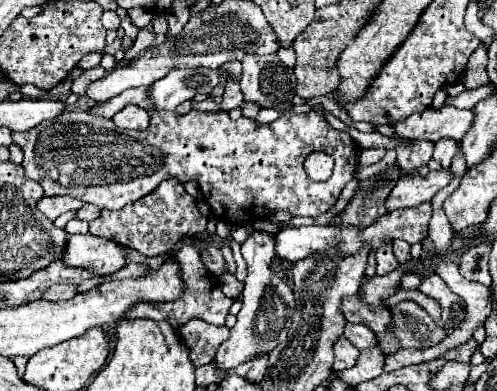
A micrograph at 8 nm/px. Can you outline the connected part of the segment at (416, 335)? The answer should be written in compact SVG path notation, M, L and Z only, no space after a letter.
M411 300L391 306L391 314L395 318L395 334L403 342L403 348L429 348L429 346L439 344L445 338L445 330L439 324L435 324L431 316L419 304Z

